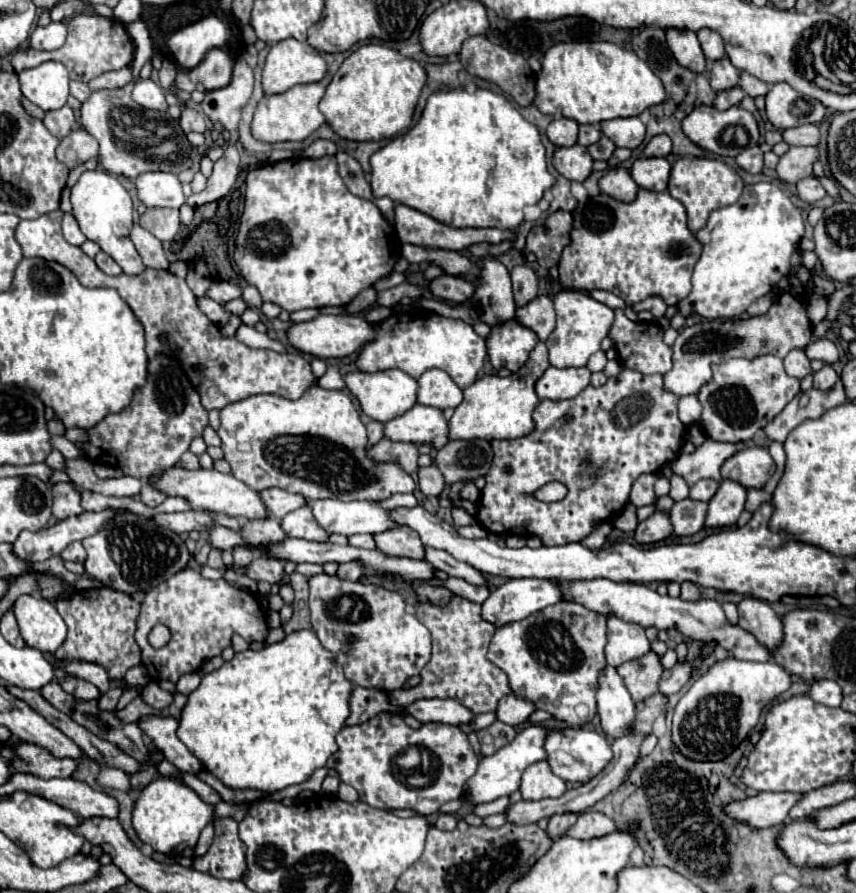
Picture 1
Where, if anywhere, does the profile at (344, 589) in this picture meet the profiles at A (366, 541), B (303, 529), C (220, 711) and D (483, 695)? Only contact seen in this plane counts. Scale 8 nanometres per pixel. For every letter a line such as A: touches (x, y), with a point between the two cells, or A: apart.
A: apart
B: apart
C: touches (334, 657)
D: touches (430, 637)

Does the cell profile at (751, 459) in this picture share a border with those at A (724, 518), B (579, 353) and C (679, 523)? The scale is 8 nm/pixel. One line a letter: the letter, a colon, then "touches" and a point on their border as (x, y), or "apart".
A: touches (735, 482)
B: apart
C: apart

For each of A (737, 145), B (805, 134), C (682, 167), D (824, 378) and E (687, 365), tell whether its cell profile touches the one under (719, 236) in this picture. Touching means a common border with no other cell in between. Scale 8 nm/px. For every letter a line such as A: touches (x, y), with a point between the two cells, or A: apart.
A: apart
B: apart
C: touches (720, 208)
D: apart
E: touches (719, 318)

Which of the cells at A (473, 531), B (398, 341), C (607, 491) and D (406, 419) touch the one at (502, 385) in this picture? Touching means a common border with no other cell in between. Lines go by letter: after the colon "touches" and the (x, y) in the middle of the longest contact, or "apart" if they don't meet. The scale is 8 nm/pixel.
A: apart
B: touches (470, 384)
C: touches (524, 434)
D: touches (448, 430)

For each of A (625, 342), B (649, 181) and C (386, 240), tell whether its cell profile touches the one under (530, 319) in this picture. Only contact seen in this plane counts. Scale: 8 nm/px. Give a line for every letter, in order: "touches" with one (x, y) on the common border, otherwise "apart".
A: apart
B: apart
C: apart

